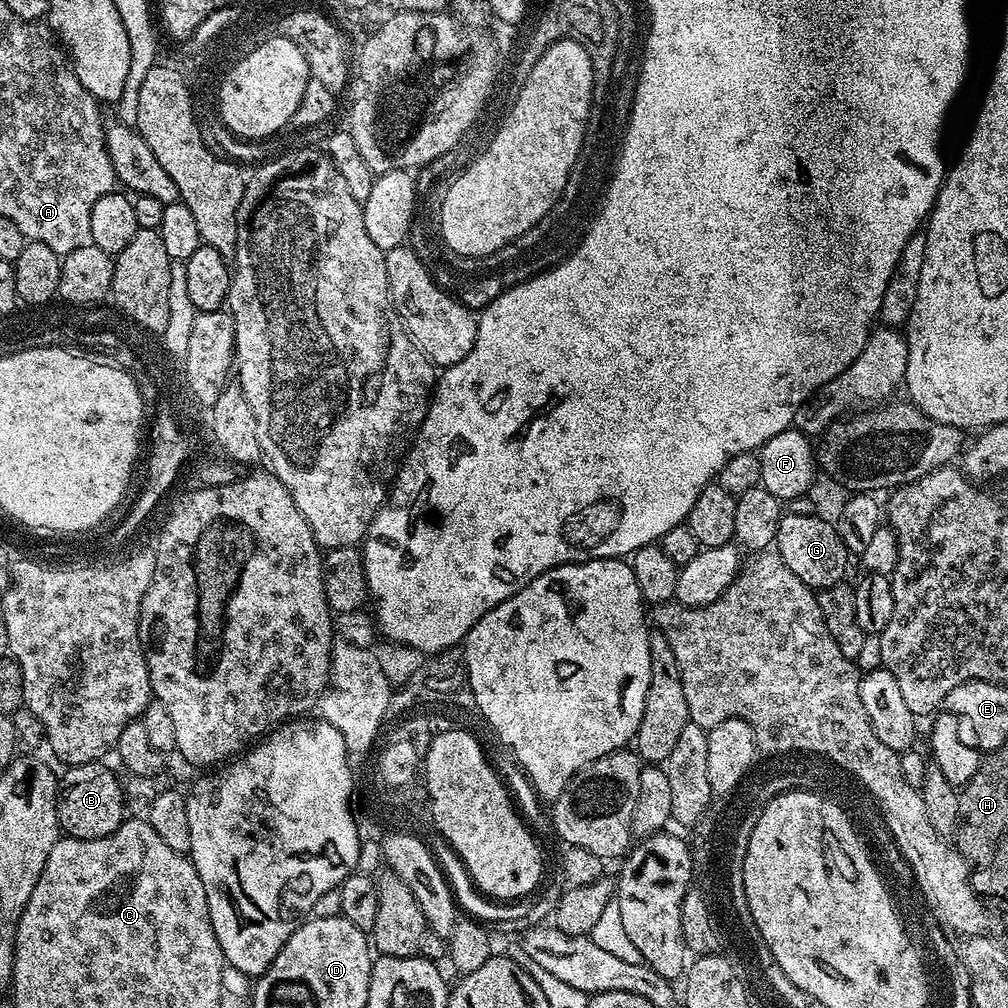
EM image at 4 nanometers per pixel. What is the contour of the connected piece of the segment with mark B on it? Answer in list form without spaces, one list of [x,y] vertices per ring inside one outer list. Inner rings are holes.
[[[97,762],[94,764],[74,764],[67,769],[65,776],[61,775],[58,780],[58,791],[56,794],[56,813],[58,814],[58,822],[60,823],[60,831],[64,836],[73,836],[79,840],[93,840],[94,838],[106,838],[114,830],[118,830],[118,826],[124,823],[126,813],[124,813],[124,804],[126,805],[126,792],[122,787],[122,780],[115,776],[110,769],[107,768],[107,763]]]

